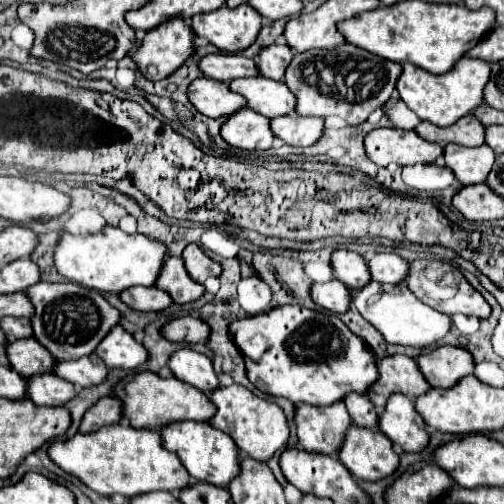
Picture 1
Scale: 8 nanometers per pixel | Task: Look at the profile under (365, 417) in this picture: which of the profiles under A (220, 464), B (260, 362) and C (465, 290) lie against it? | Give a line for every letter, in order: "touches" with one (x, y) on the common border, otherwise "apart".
A: apart
B: touches (354, 391)
C: apart

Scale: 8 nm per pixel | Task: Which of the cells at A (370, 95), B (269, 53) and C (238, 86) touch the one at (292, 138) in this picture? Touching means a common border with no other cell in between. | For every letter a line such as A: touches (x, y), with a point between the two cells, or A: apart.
A: touches (307, 116)
B: apart
C: touches (282, 115)

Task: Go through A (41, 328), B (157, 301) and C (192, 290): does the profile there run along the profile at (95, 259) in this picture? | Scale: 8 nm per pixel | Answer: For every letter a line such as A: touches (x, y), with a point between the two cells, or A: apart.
A: touches (83, 285)
B: touches (136, 285)
C: touches (160, 269)

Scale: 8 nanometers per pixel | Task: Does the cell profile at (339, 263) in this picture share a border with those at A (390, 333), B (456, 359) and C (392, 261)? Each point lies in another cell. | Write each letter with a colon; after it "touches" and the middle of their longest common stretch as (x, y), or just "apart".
A: touches (360, 287)
B: apart
C: touches (368, 268)

